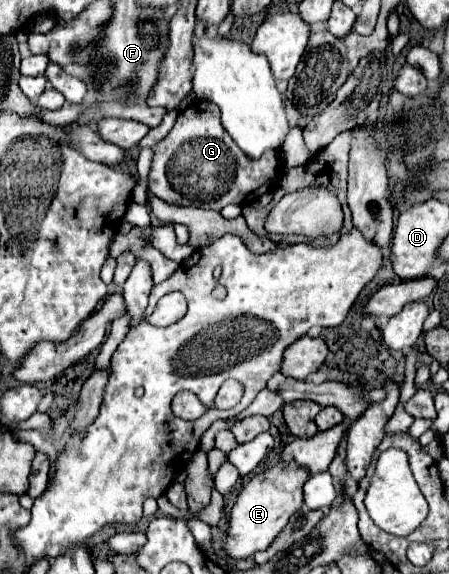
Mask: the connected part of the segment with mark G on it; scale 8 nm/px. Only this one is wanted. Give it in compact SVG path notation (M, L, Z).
M195 100L191 102L175 120L171 132L153 146L155 158L149 174L149 192L167 200L177 202L181 206L195 206L195 208L209 208L209 210L223 210L229 204L245 206L255 202L259 196L271 192L283 172L281 154L277 150L267 150L261 158L253 160L247 156L235 142L229 138L225 128L219 122L219 110L209 100Z

